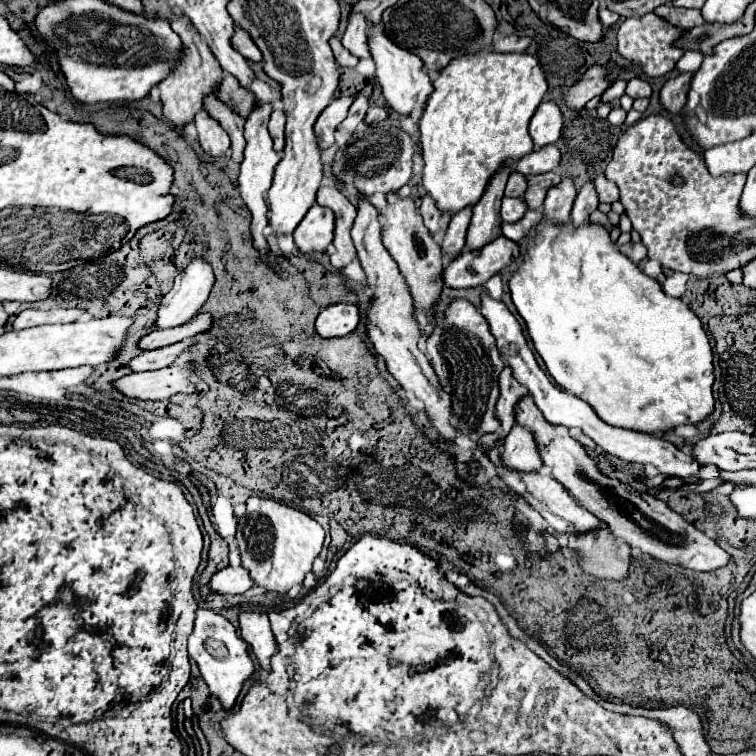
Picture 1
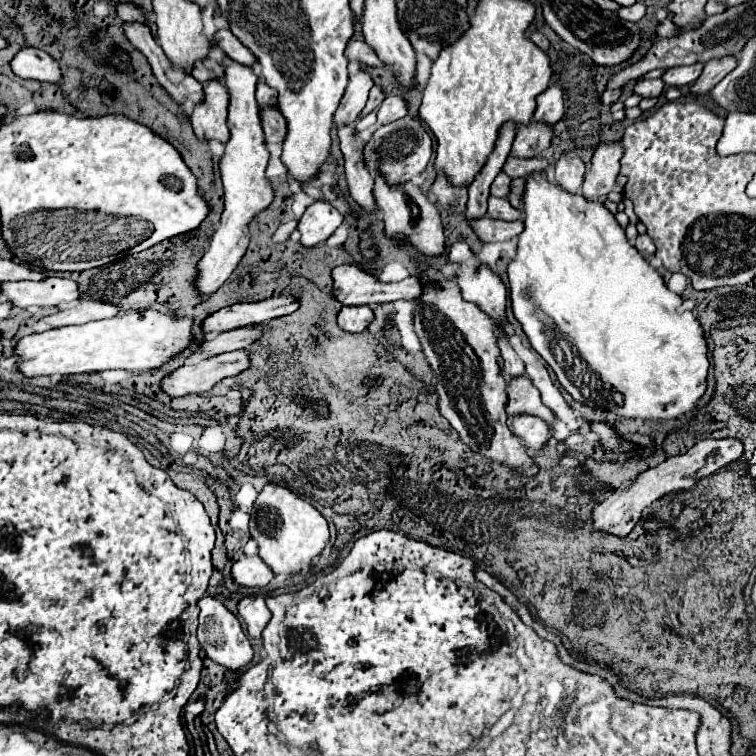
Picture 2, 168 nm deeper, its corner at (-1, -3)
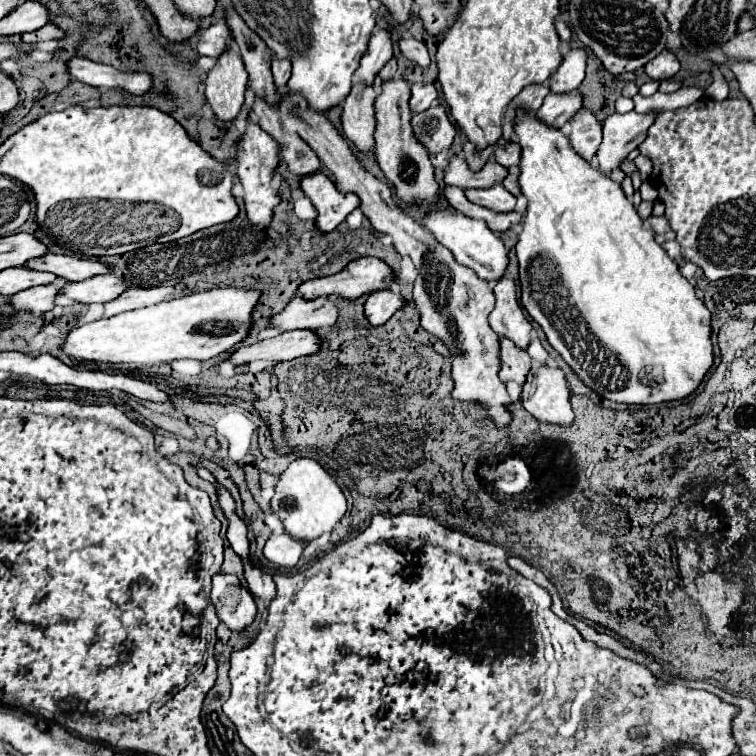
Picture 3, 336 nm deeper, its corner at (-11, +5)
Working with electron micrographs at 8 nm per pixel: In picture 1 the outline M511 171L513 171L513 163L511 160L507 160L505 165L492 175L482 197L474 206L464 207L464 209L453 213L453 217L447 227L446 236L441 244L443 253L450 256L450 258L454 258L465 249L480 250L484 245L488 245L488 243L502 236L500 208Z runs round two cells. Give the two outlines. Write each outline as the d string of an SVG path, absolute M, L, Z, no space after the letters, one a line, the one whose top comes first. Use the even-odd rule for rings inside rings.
M507 160L505 165L492 175L482 197L473 206L465 243L467 250L480 250L502 236L500 208L511 171L513 163Z
M473 206L464 207L460 211L453 213L453 217L447 227L446 236L441 244L443 253L456 257L461 251L465 250L467 231L472 220Z

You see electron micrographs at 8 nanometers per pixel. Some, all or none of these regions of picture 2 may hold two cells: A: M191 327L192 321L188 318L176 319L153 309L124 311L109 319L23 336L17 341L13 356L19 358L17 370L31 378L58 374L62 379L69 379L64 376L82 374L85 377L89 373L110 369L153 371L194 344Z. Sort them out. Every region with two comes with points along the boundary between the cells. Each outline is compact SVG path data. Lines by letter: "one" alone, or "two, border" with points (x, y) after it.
A: one

